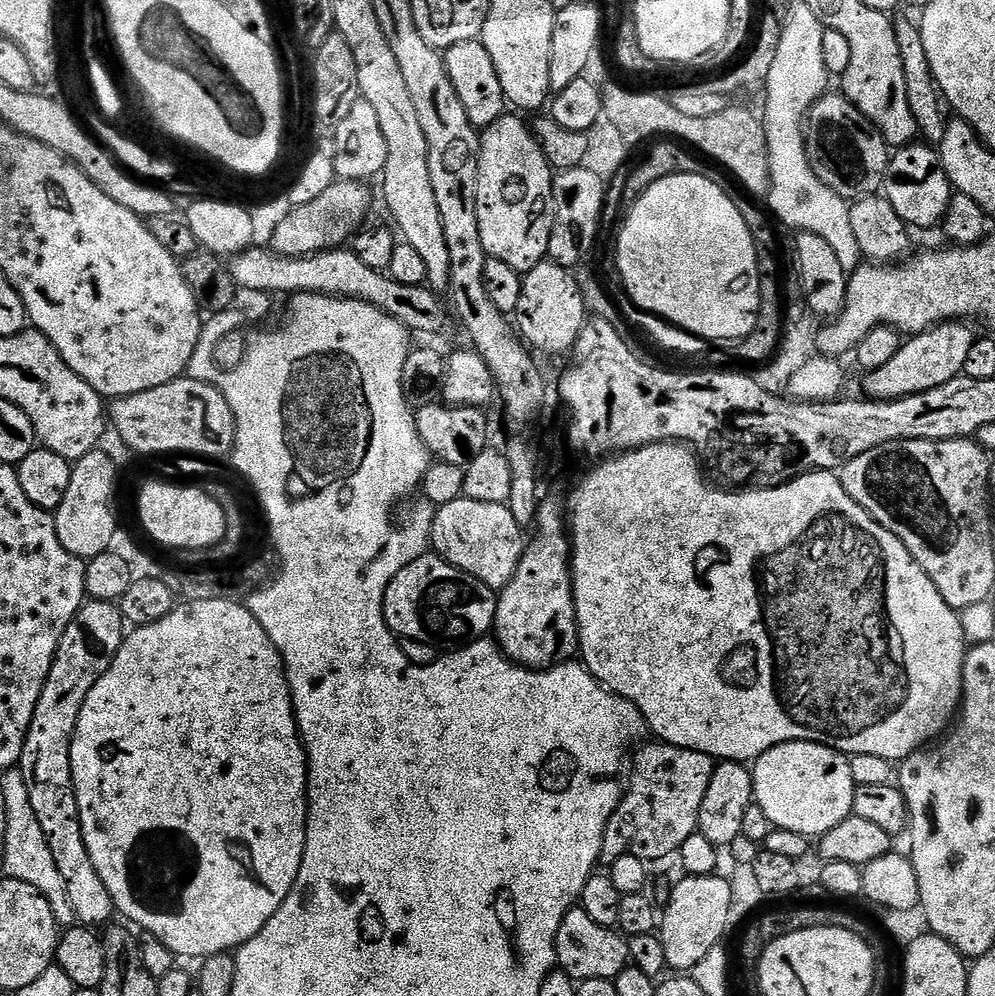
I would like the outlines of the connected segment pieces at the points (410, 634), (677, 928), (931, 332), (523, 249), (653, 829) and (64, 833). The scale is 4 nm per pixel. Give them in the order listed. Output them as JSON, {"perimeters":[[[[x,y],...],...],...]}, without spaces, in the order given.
{"perimeters":[[[[429,554],[402,566],[386,586],[384,621],[400,640],[417,640],[437,646],[468,646],[485,639],[496,623],[497,589]]],[[[720,874],[685,875],[681,879],[673,883],[670,902],[663,905],[658,935],[666,950],[669,969],[688,974],[710,950],[721,947],[720,939],[730,931],[731,882]]],[[[949,322],[909,335],[901,343],[898,354],[894,354],[886,366],[863,373],[863,395],[869,400],[897,400],[934,390],[934,386],[946,386],[946,382],[963,373],[970,346],[974,346],[978,338],[977,333],[968,328],[971,327],[964,322]]],[[[519,115],[499,116],[489,128],[480,132],[480,165],[478,166],[478,231],[486,254],[498,262],[506,262],[510,270],[518,273],[534,270],[545,263],[550,234],[556,225],[556,207],[552,177],[554,169],[548,163],[536,133],[519,120]]],[[[651,743],[645,748],[637,747],[631,757],[631,767],[633,764],[636,769],[629,780],[627,777],[624,799],[614,810],[612,823],[604,835],[604,845],[598,854],[601,865],[610,866],[627,856],[645,862],[675,857],[683,843],[698,832],[702,798],[706,798],[717,761],[698,750]]],[[[85,599],[78,614],[74,614],[70,626],[66,626],[62,642],[58,642],[58,650],[54,654],[54,662],[46,678],[46,686],[42,686],[38,706],[34,706],[34,718],[30,718],[30,730],[26,730],[26,742],[22,746],[18,765],[22,778],[26,778],[30,807],[34,809],[34,814],[38,818],[38,826],[42,826],[42,834],[46,834],[46,846],[50,846],[50,854],[54,854],[54,866],[58,866],[58,874],[62,874],[62,882],[66,882],[66,894],[70,894],[70,906],[74,906],[76,919],[84,926],[104,923],[107,925],[109,923],[107,920],[114,916],[114,905],[110,898],[110,890],[106,890],[106,882],[98,878],[98,870],[94,870],[94,862],[90,862],[90,850],[86,850],[86,838],[82,838],[82,822],[74,790],[70,750],[78,718],[86,702],[86,694],[90,694],[90,690],[94,690],[94,682],[98,682],[98,678],[102,678],[102,674],[110,670],[110,662],[114,662],[125,635],[125,618],[113,601]]]]}

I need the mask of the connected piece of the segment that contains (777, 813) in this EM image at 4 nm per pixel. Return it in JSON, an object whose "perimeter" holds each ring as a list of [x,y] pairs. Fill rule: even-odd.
{"perimeter":[[[805,740],[775,744],[754,761],[750,771],[754,802],[762,806],[773,829],[819,838],[853,815],[857,785],[850,774],[850,759],[825,744]]]}

